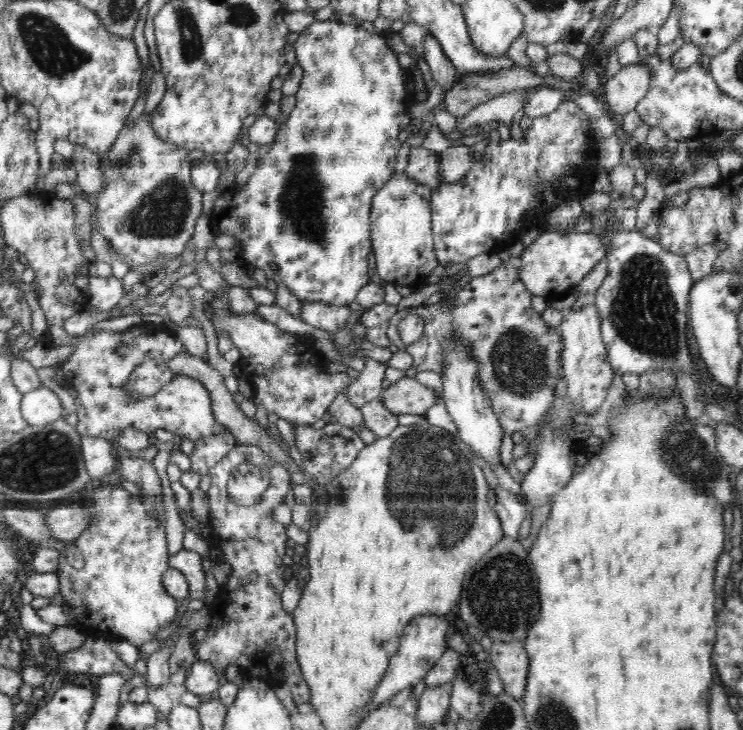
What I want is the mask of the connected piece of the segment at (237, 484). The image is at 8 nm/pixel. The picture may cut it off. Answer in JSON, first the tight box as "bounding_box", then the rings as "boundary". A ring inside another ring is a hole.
{"bounding_box":[227,462,270,507],"boundary":[[[244,462],[232,470],[227,490],[232,503],[248,507],[257,504],[270,486],[269,470],[262,470],[254,464]]]}

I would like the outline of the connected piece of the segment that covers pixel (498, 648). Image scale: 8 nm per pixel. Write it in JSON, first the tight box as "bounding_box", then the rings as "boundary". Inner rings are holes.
{"bounding_box":[488,640,529,704],"boundary":[[[518,640],[494,641],[488,657],[502,679],[503,690],[520,704],[523,704],[529,671],[529,658],[524,645]]]}

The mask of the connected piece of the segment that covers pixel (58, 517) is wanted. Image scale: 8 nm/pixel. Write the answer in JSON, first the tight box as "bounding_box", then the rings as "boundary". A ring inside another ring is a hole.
{"bounding_box":[41,504,92,543],"boundary":[[[76,504],[58,505],[41,512],[50,529],[50,537],[62,543],[78,539],[78,536],[84,534],[84,530],[88,530],[88,526],[92,524],[92,512],[88,513],[82,506]]]}

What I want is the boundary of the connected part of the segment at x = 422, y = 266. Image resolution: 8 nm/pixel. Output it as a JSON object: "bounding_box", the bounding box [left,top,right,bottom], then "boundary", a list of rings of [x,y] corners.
{"bounding_box":[370,174,440,288],"boundary":[[[406,174],[392,175],[376,192],[370,215],[371,247],[376,258],[376,275],[394,286],[416,288],[440,269],[434,255],[431,223],[431,189]]]}

